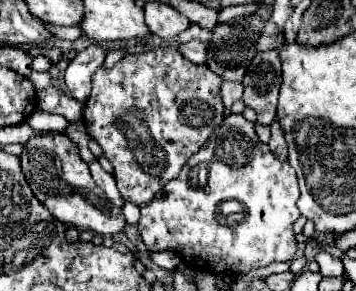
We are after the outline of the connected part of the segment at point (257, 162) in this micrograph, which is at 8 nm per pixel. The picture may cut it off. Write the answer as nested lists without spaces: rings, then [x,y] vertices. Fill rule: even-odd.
[[[230,114],[224,118],[222,126],[214,130],[214,136],[206,140],[206,144],[184,164],[178,178],[170,180],[152,202],[140,208],[140,236],[150,252],[174,250],[184,264],[198,270],[234,270],[248,272],[252,268],[268,266],[272,262],[292,260],[296,252],[296,234],[292,224],[300,218],[296,200],[298,200],[298,178],[288,160],[278,160],[268,148],[262,144],[254,132],[254,124],[248,122],[242,114]],[[236,200],[240,202],[240,210],[228,210],[220,204]]]

